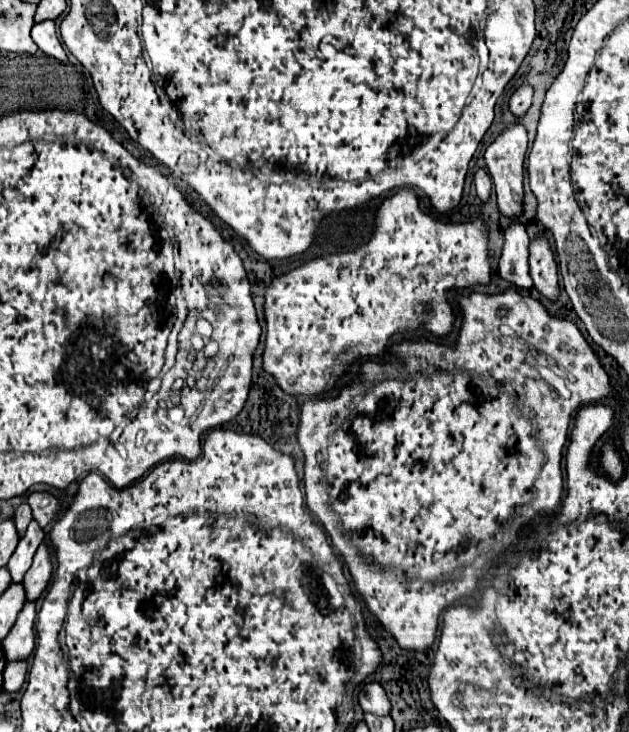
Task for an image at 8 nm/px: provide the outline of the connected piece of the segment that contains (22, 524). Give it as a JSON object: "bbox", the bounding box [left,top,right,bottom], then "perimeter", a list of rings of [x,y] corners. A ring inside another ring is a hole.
{"bbox":[15,502,33,536],"perimeter":[[[23,502],[19,508],[17,508],[17,512],[15,512],[15,526],[17,526],[17,532],[19,532],[19,536],[23,536],[25,534],[25,530],[27,530],[27,524],[33,520],[33,514],[31,514],[31,508],[27,506],[27,502]]]}

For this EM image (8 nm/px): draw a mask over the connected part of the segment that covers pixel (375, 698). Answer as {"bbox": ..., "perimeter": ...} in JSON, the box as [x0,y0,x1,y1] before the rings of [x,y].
{"bbox":[359,682,391,716],"perimeter":[[[377,682],[365,684],[365,688],[359,694],[359,706],[363,708],[363,712],[371,712],[377,716],[385,716],[391,710],[389,698],[387,698],[385,690],[381,688],[381,684],[377,684]]]}

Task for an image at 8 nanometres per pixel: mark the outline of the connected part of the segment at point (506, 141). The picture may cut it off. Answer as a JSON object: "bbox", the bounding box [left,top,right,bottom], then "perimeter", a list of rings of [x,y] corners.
{"bbox":[485,124,527,216],"perimeter":[[[521,124],[507,126],[485,150],[485,162],[487,162],[487,170],[489,170],[491,178],[493,178],[497,204],[499,204],[501,214],[505,214],[505,216],[519,216],[521,214],[525,152],[527,152],[527,130]]]}

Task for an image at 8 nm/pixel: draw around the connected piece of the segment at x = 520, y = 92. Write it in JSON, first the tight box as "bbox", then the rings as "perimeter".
{"bbox":[509,84,533,116],"perimeter":[[[523,84],[515,90],[515,94],[509,100],[509,108],[515,116],[523,116],[527,112],[527,108],[531,106],[531,98],[533,98],[533,88],[529,84]]]}

